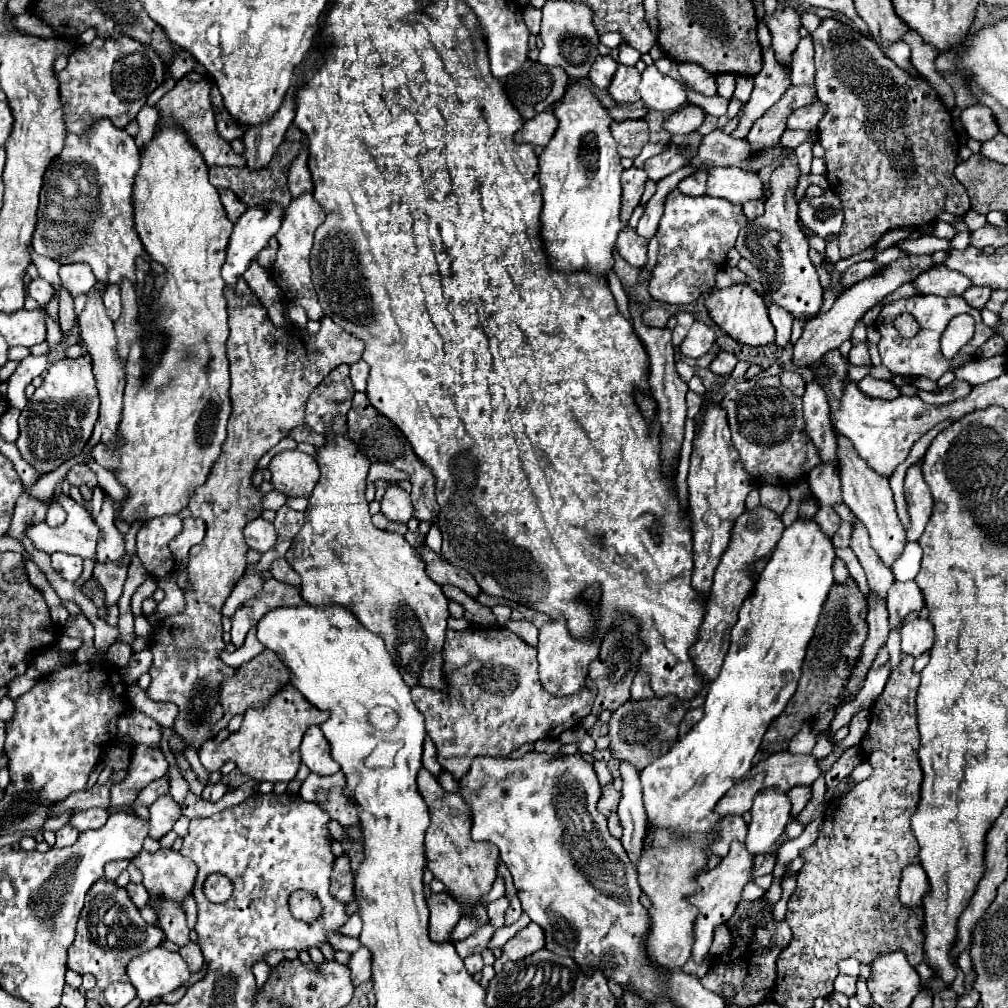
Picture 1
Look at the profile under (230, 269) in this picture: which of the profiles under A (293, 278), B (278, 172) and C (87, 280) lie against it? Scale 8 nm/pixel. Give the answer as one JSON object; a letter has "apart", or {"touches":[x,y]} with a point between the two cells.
{"A":{"touches":[281,222]},"B":{"touches":[268,203]},"C":"apart"}

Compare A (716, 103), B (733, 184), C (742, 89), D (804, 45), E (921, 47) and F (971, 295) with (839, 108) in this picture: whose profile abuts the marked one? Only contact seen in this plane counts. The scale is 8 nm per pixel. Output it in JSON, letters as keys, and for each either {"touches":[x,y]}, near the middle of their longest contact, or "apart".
{"A":"apart","B":"apart","C":"apart","D":{"touches":[813,57]},"E":{"touches":[936,92]},"F":"apart"}

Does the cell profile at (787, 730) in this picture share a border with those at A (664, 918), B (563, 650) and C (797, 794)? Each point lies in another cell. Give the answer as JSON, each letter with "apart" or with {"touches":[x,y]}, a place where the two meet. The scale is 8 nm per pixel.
{"A":{"touches":[801,664]},"B":"apart","C":"apart"}

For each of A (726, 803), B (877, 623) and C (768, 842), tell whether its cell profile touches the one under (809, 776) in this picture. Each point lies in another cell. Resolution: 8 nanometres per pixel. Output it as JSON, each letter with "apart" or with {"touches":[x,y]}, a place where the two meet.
{"A":{"touches":[764,777]},"B":"apart","C":{"touches":[776,788]}}

